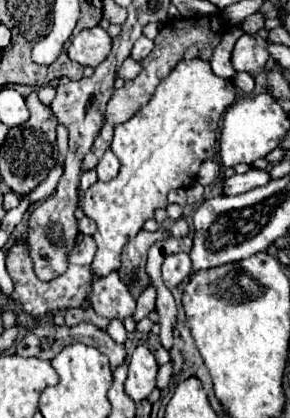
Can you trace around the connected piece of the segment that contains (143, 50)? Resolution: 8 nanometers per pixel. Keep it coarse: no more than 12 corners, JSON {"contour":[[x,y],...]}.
{"contour":[[144,35],[136,41],[130,57],[140,61],[144,59],[154,45]]}

